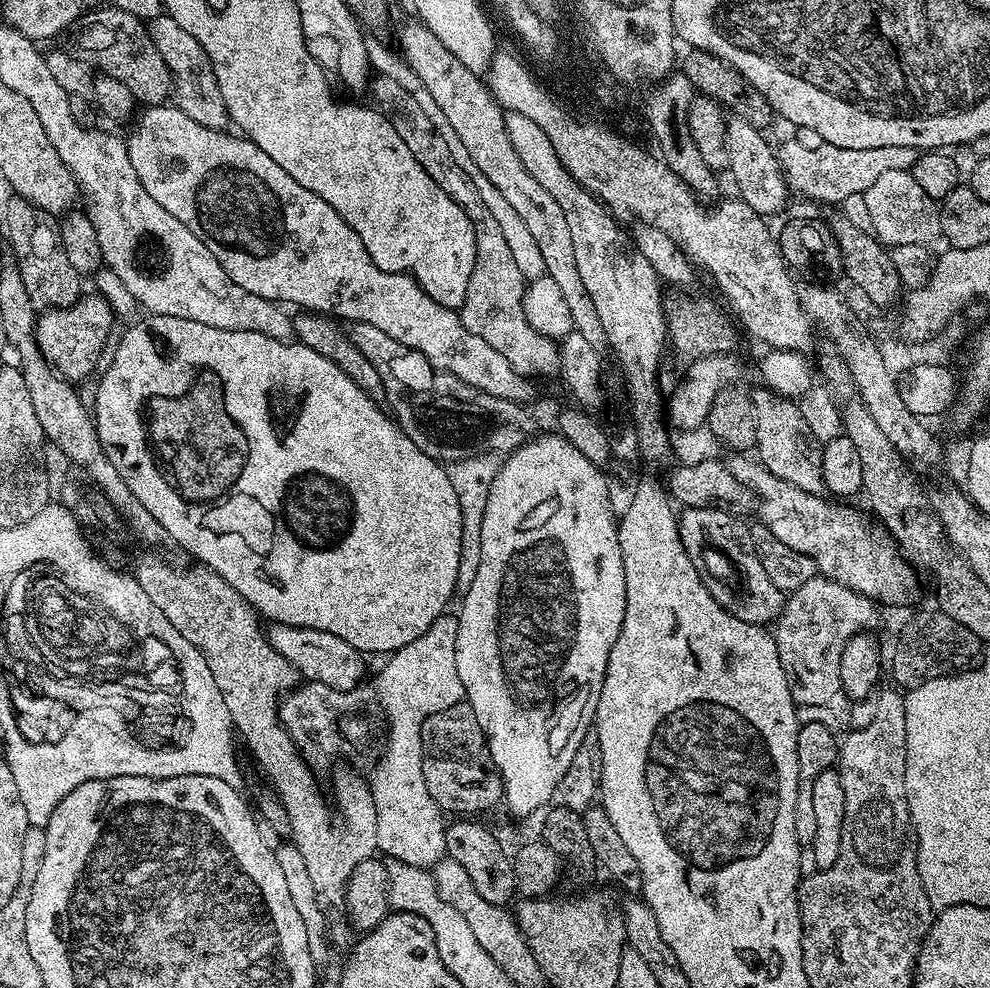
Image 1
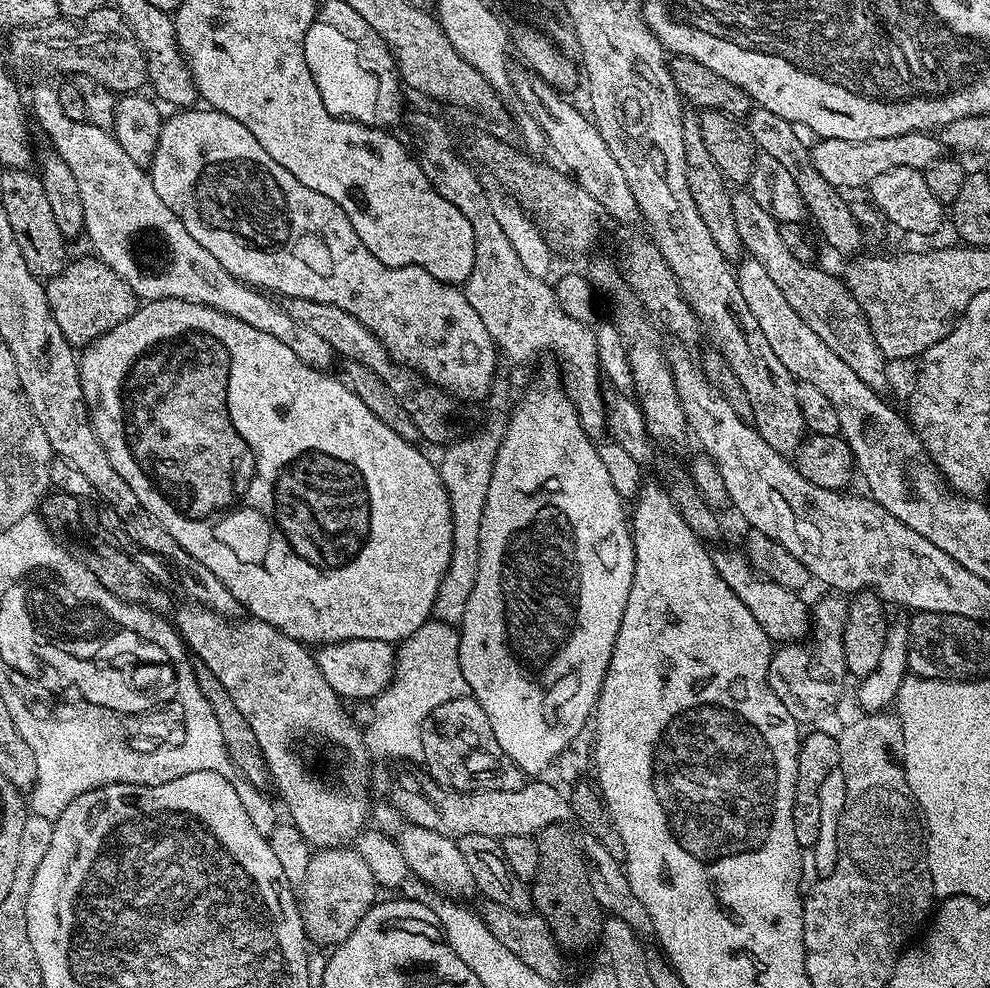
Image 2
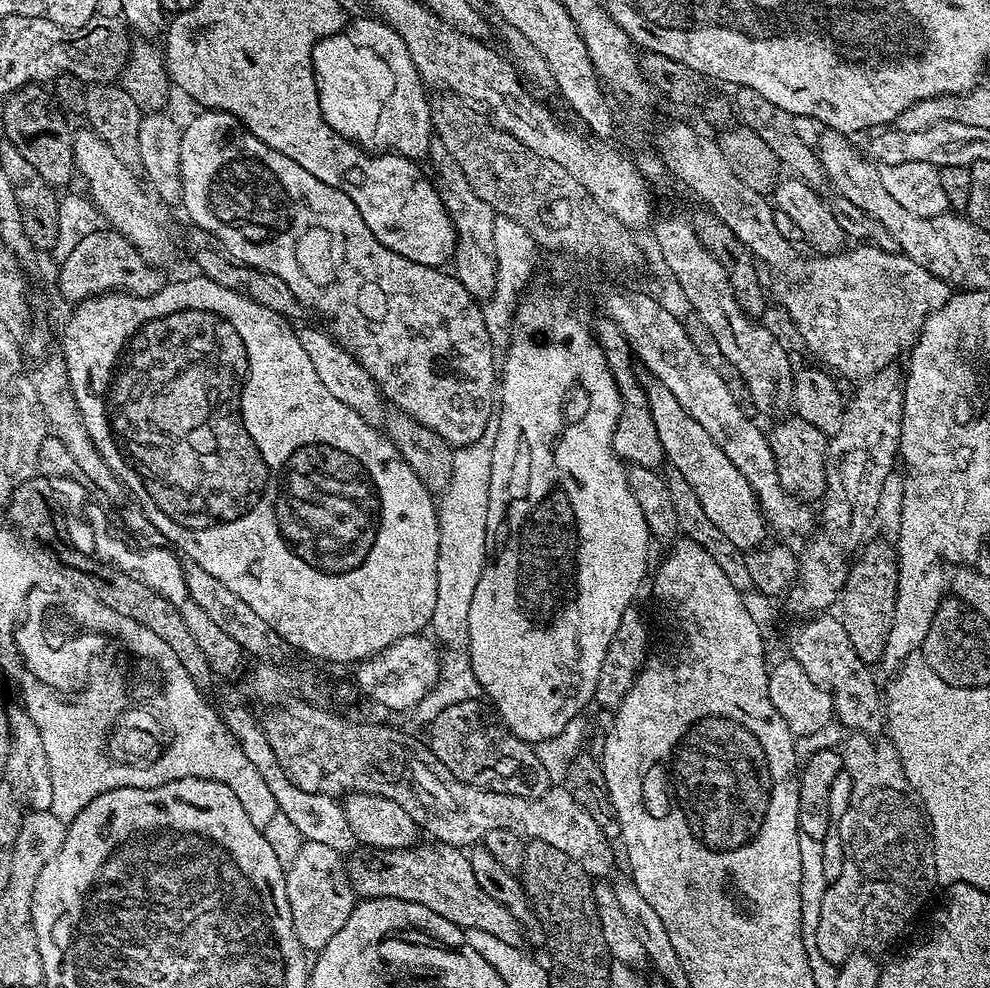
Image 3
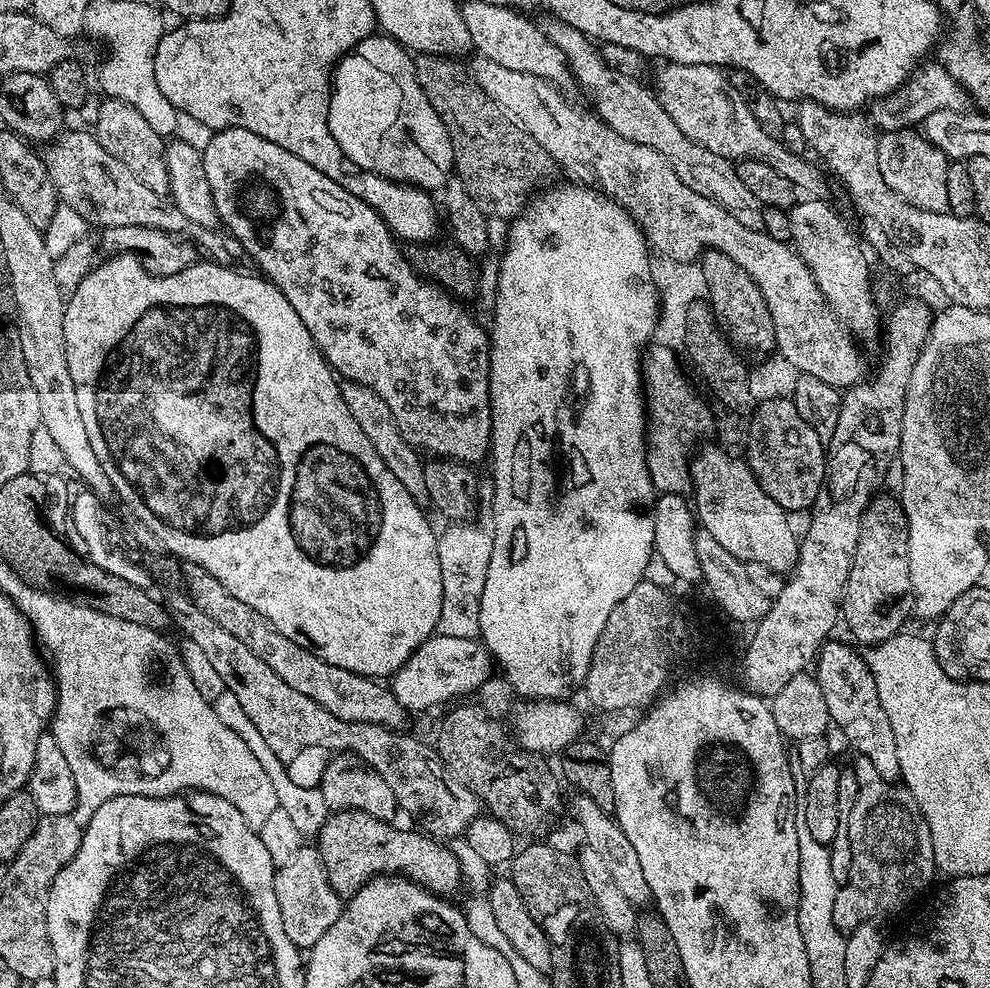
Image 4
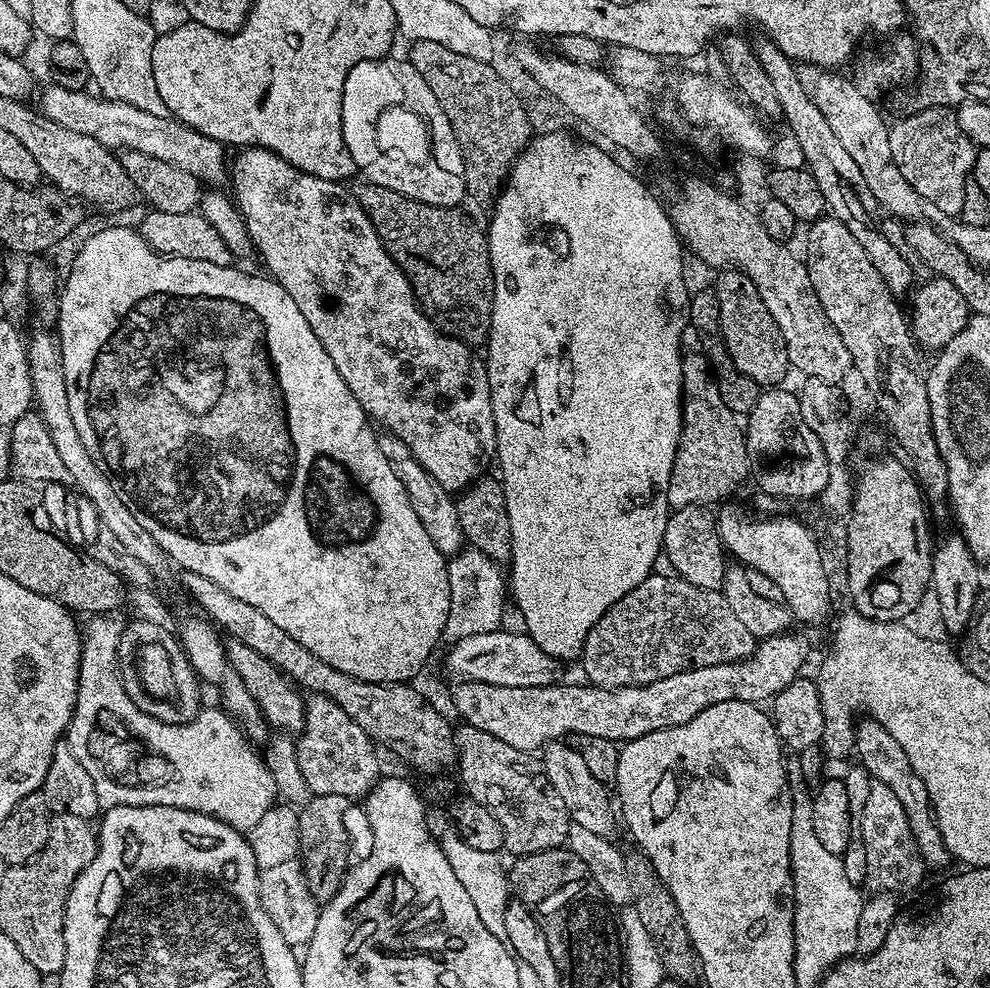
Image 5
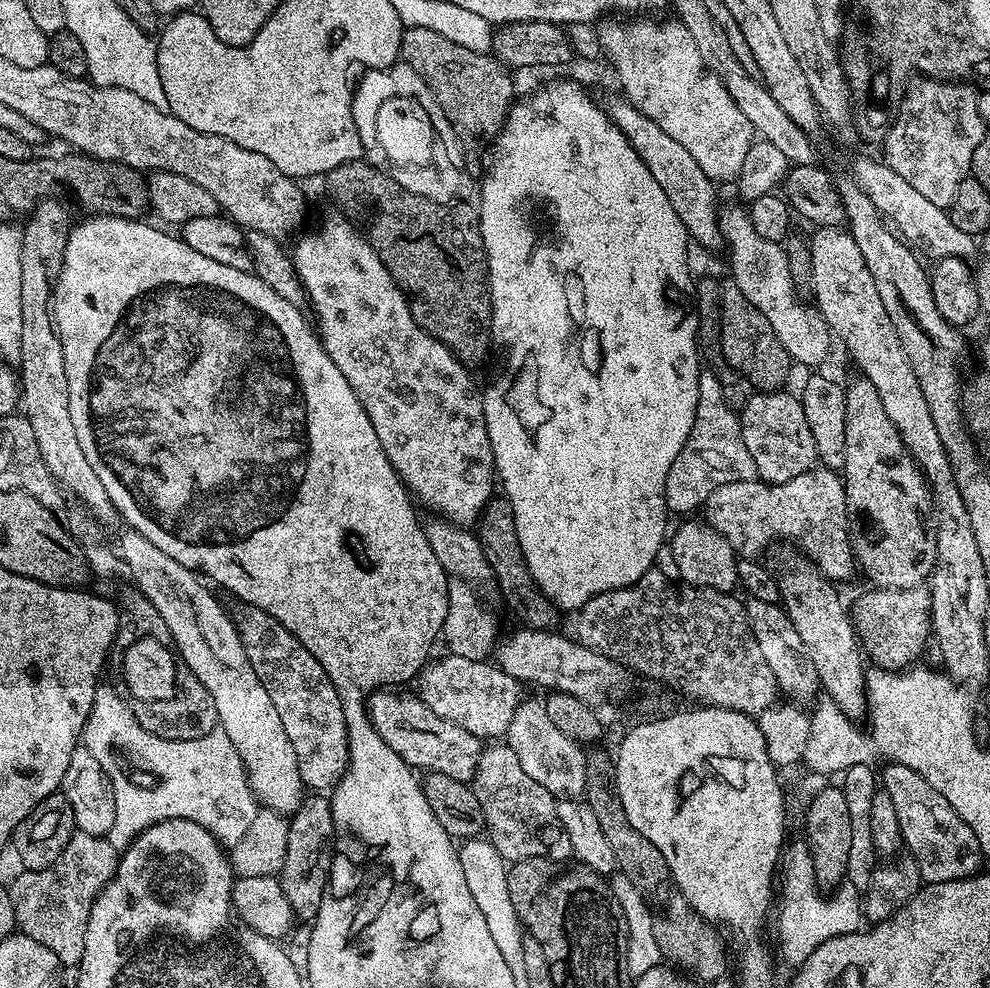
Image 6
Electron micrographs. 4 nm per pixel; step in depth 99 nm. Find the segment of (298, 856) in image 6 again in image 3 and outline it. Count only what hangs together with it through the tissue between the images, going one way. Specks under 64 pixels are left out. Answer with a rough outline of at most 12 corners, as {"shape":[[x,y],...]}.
{"shape":[[451,844],[360,850],[357,897],[426,906],[506,946],[525,943]]}

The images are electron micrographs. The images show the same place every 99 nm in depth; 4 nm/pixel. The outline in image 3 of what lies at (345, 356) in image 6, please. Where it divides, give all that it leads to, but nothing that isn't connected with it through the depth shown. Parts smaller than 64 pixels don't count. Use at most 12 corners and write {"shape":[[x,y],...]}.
{"shape":[[238,118],[185,123],[180,200],[282,278],[447,444],[498,364],[451,271]]}

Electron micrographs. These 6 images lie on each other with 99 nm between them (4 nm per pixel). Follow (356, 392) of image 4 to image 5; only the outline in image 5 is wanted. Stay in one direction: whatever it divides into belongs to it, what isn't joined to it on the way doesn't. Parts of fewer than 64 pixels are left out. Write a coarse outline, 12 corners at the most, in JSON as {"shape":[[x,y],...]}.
{"shape":[[381,435],[394,474],[444,557],[466,544],[455,499],[397,436]]}

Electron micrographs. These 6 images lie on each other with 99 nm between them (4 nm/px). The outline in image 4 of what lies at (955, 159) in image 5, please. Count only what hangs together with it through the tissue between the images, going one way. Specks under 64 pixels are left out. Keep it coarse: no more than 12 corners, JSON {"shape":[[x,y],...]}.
{"shape":[[916,130],[886,132],[878,170],[894,194],[948,211],[950,161]]}

